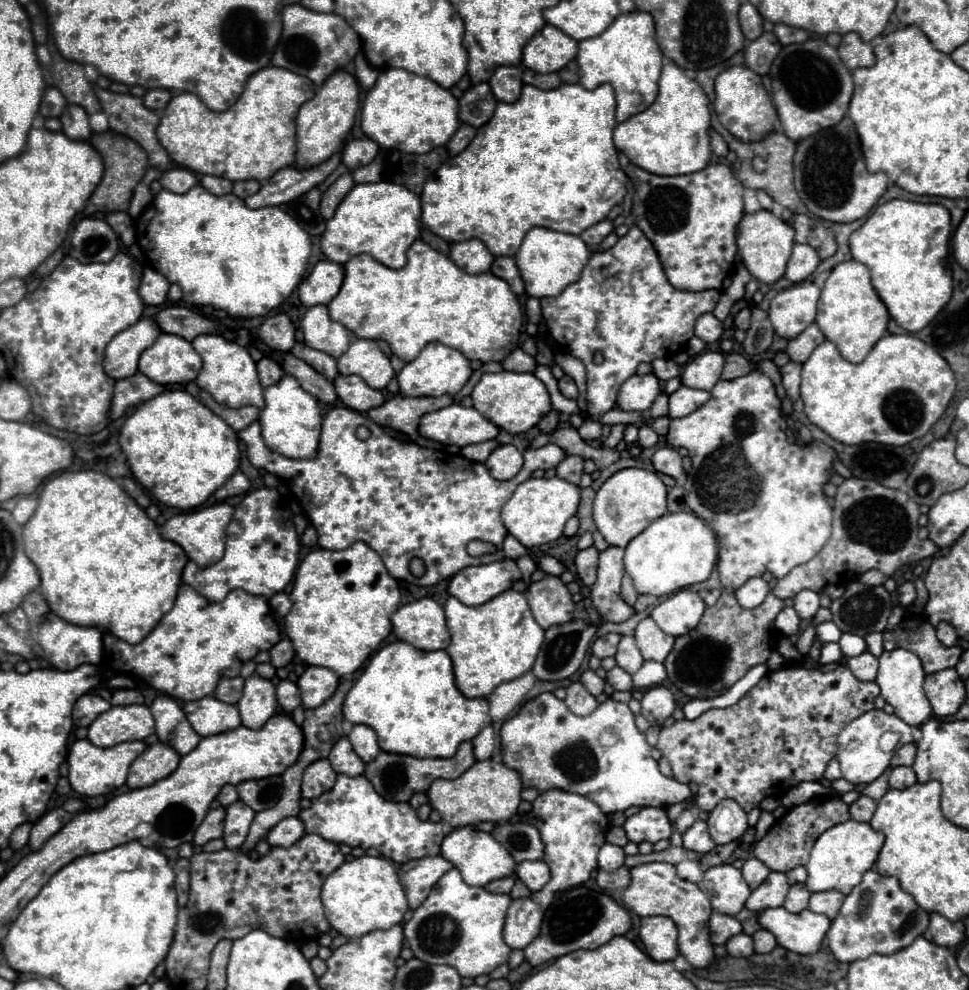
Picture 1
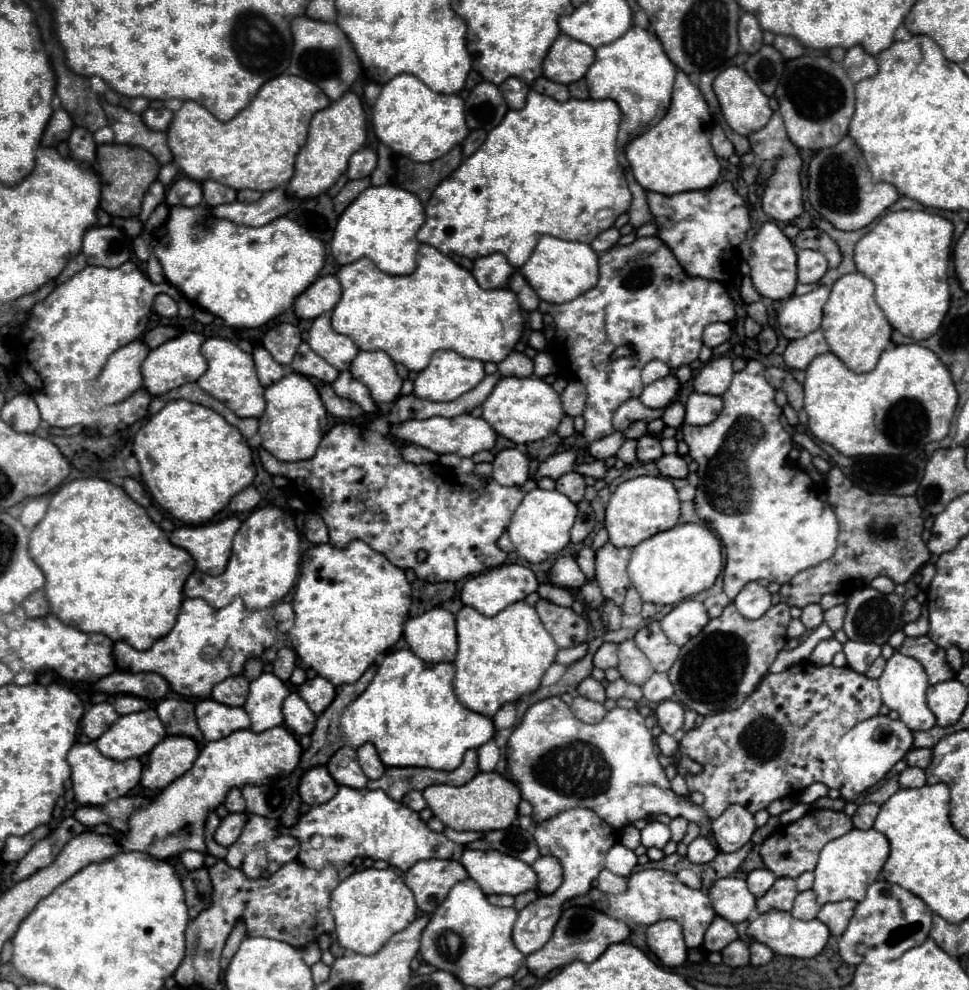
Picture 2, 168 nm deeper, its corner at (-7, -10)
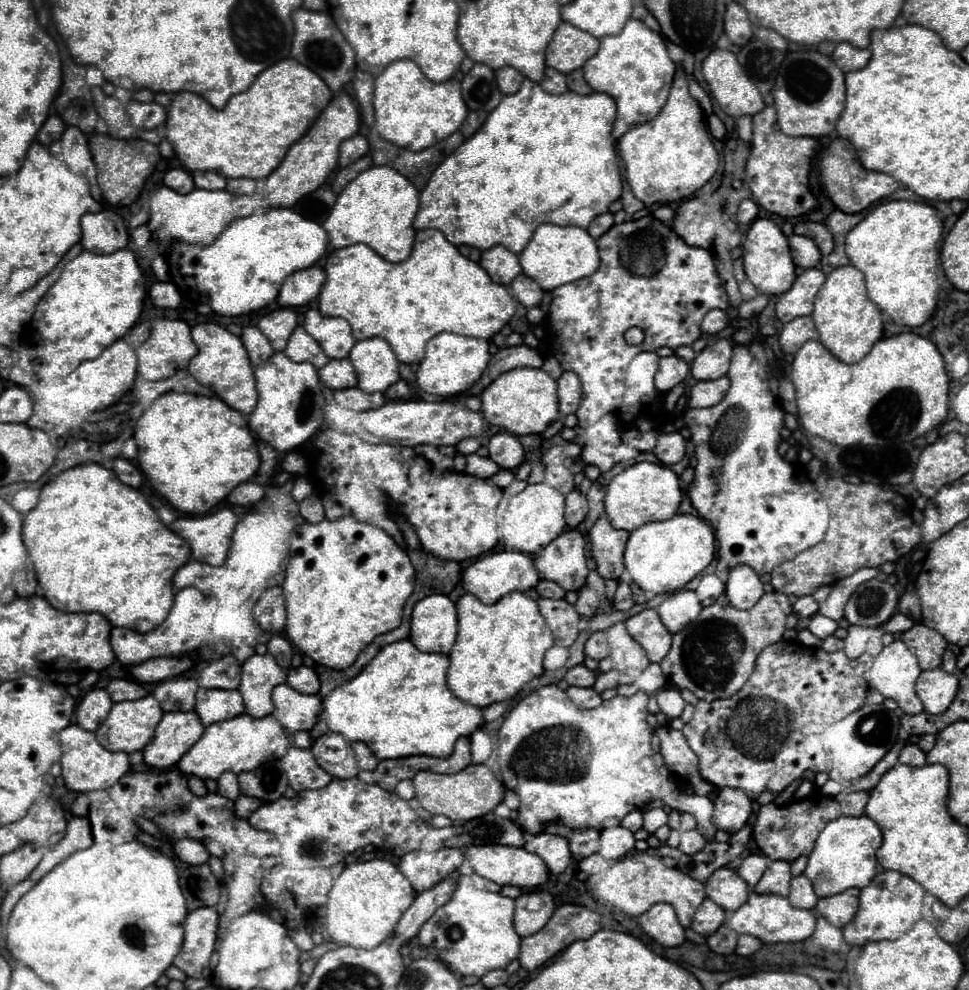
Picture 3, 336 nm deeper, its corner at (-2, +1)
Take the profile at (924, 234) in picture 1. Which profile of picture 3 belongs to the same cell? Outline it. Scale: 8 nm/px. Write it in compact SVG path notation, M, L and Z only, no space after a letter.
M917 201L880 202L847 235L847 257L867 281L869 299L897 325L923 325L935 311L939 295L939 247L943 221L935 207Z

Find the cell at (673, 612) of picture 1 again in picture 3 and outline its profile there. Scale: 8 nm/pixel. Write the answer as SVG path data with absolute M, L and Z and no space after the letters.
M681 589L671 593L659 607L657 613L663 621L663 625L671 631L677 633L683 627L687 627L689 623L693 623L701 611L701 603L697 599L697 595L689 589Z

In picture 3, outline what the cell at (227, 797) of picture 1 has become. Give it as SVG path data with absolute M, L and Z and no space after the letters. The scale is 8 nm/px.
M227 771L223 773L219 779L217 779L217 785L219 785L219 793L227 799L237 799L241 793L239 793L239 783L237 783L237 775Z

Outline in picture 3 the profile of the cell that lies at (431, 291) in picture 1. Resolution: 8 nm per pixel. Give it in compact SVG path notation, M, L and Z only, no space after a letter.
M437 229L417 231L413 253L407 261L389 263L365 243L355 243L343 249L335 249L327 257L325 273L327 279L317 297L319 313L349 321L355 339L385 339L401 363L419 363L425 355L425 343L443 331L465 337L491 339L507 325L517 307L515 297L509 293L505 285L491 281L491 277L479 263L463 257L459 249L453 243L449 243L445 235Z

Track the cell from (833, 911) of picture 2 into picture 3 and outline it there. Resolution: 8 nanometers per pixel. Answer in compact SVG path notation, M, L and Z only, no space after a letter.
M847 889L839 895L823 897L817 903L817 913L825 917L835 927L845 927L857 913L859 907L859 889Z

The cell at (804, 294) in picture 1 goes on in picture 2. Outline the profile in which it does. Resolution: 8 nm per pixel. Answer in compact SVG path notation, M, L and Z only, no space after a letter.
M818 286L804 296L792 296L788 302L784 302L778 312L782 336L788 340L800 340L812 330L818 330L822 322L822 308L828 302L828 296L830 288Z

